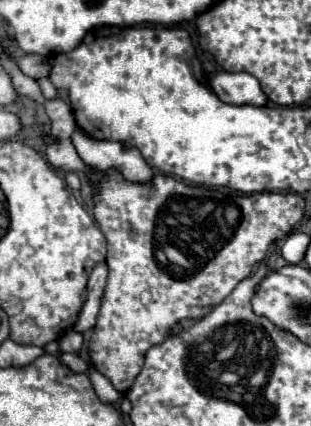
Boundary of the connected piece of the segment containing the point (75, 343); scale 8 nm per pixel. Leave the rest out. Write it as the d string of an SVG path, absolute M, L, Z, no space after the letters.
M73 329L65 331L63 337L59 339L59 351L63 353L79 353L81 345L83 345L83 337Z

